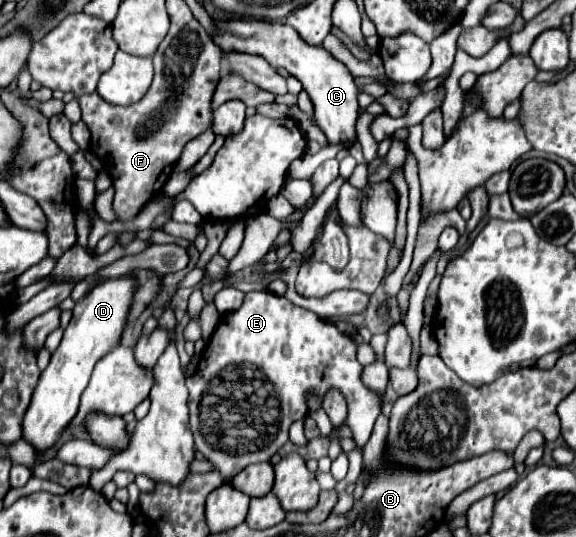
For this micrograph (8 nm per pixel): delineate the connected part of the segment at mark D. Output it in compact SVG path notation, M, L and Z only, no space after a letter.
M123 275L97 285L89 295L77 301L73 309L73 319L65 329L57 351L51 355L47 369L41 373L29 409L25 411L25 419L21 421L21 439L33 443L35 453L43 455L47 449L51 449L77 415L81 393L91 379L95 363L119 345L119 337L123 333L135 289L137 279L133 279L131 275Z

